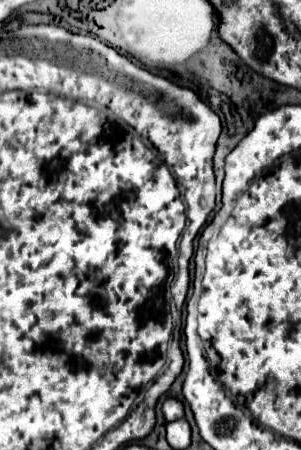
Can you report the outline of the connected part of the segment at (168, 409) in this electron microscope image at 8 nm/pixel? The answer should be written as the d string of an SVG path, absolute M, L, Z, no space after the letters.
M167 398L163 402L163 416L165 416L167 422L183 418L183 404L179 400L175 400L175 398Z

